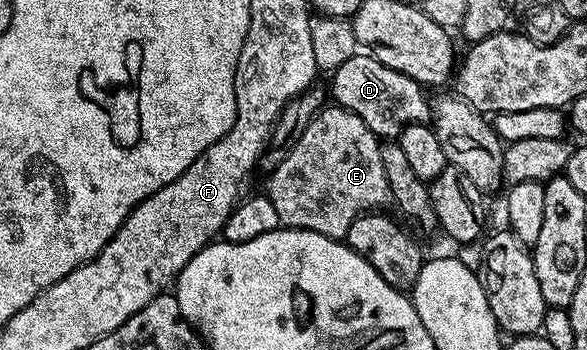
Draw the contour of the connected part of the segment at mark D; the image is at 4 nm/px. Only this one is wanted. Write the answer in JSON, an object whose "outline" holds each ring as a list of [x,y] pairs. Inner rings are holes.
{"outline":[[[357,53],[353,57],[349,57],[349,61],[345,61],[345,65],[330,72],[329,79],[331,79],[330,98],[332,95],[335,98],[332,100],[338,106],[357,113],[357,117],[361,117],[361,121],[365,121],[365,125],[369,125],[369,129],[373,134],[378,135],[380,140],[398,140],[399,134],[409,125],[427,123],[432,118],[433,103],[430,98],[427,100],[428,92],[423,84],[413,81],[405,73],[397,73],[397,69],[389,69],[389,65],[381,65],[381,61],[377,61],[369,54]]]}

